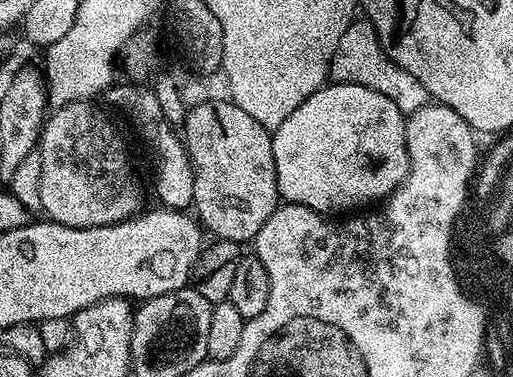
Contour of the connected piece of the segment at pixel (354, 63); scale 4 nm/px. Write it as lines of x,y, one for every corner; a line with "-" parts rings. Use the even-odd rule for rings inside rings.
355,18
343,30
343,38
339,38
339,50
335,50
335,58
329,67
329,80
335,84
358,84
367,86
367,90
379,90
399,110
406,114
419,110
423,105
430,103
429,91
419,82
419,78
407,74
403,66
399,66
385,53
383,46
377,41
375,26
364,18

